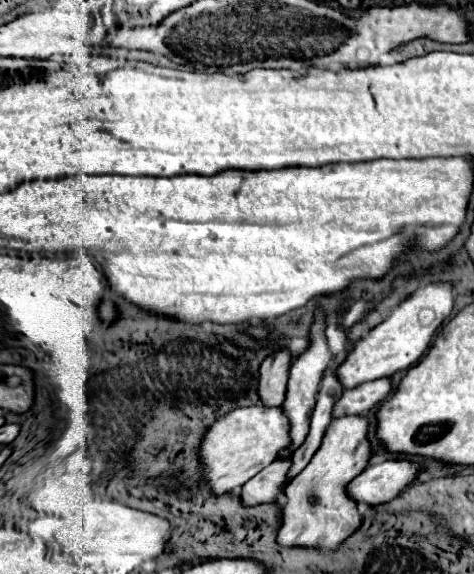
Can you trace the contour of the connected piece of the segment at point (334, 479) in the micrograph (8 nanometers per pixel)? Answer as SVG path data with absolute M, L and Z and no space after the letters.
M363 414L333 418L315 458L287 486L287 504L283 508L283 524L279 542L283 546L317 546L337 548L341 540L351 536L361 526L357 502L349 496L347 486L357 478L371 458L371 442L367 438L369 420Z

